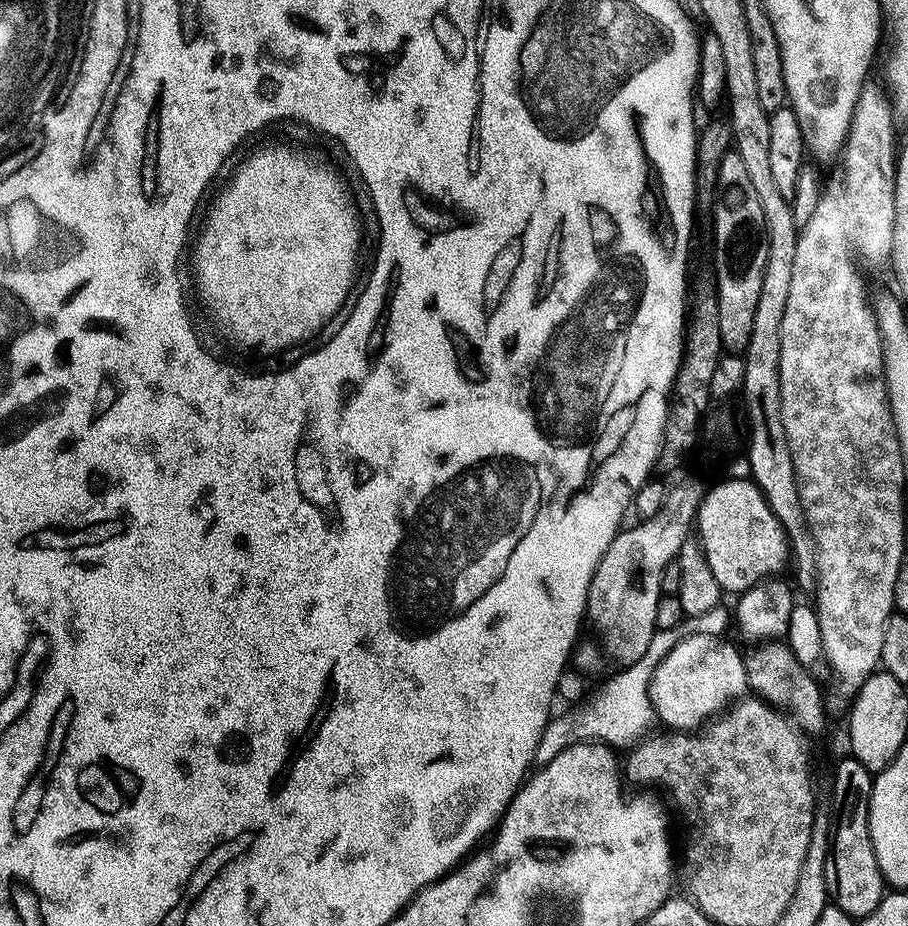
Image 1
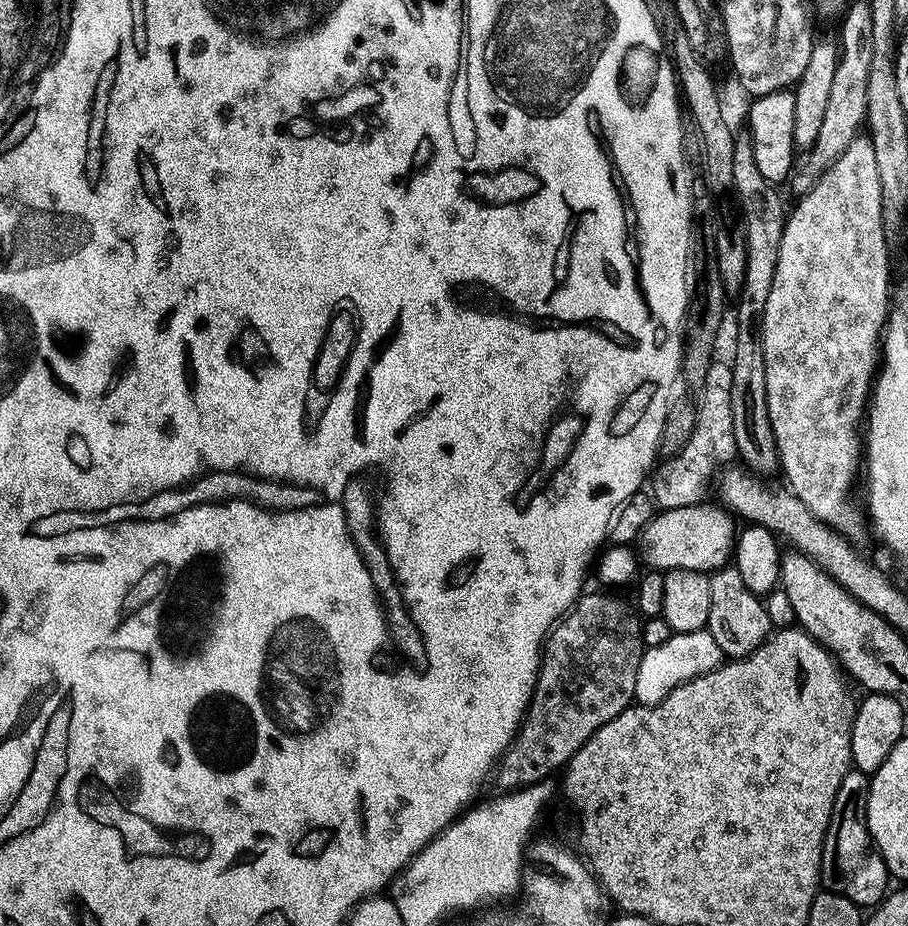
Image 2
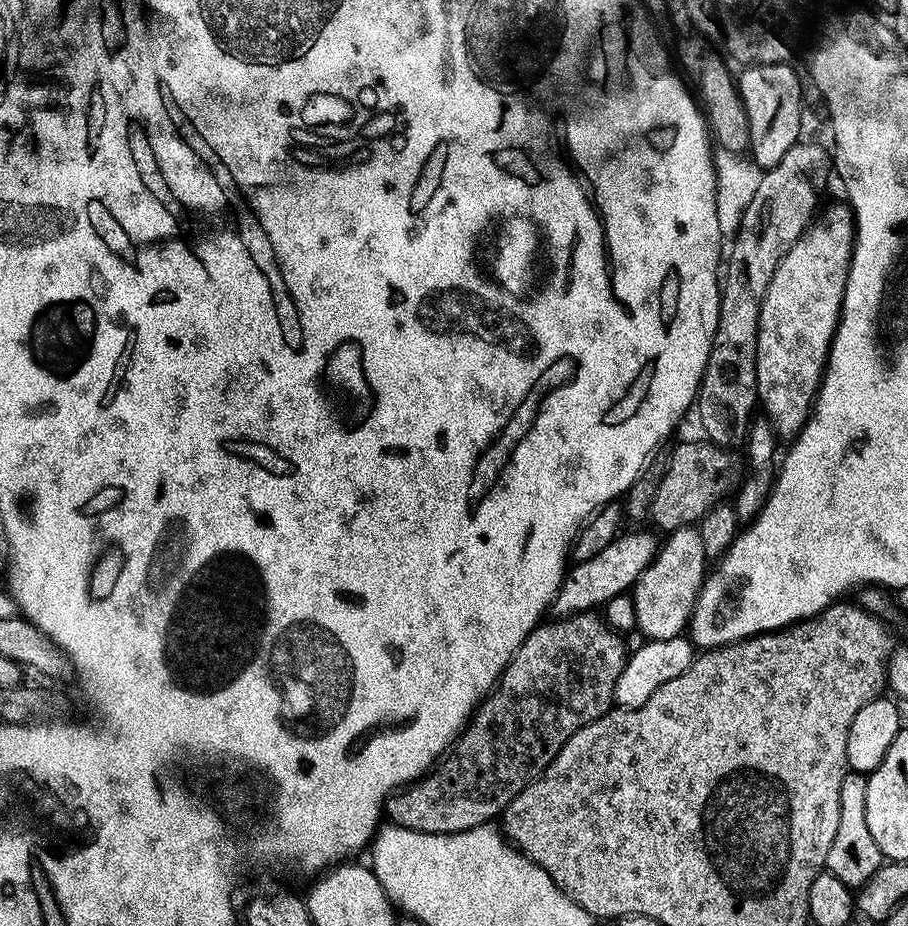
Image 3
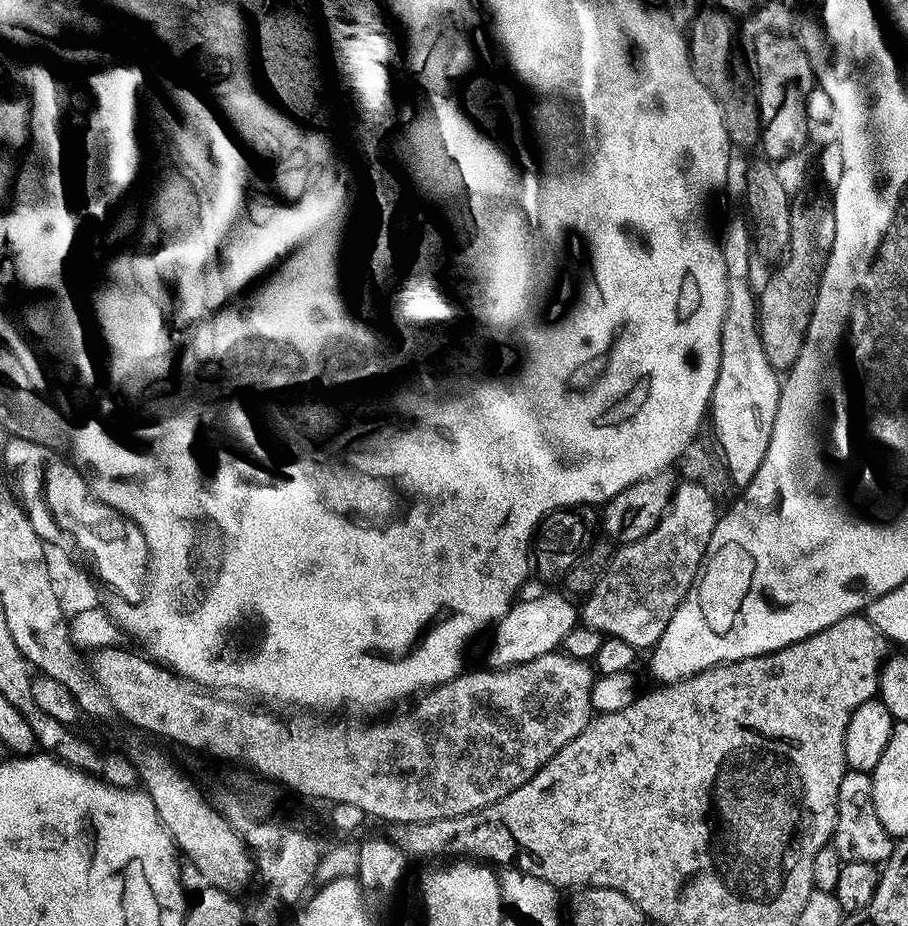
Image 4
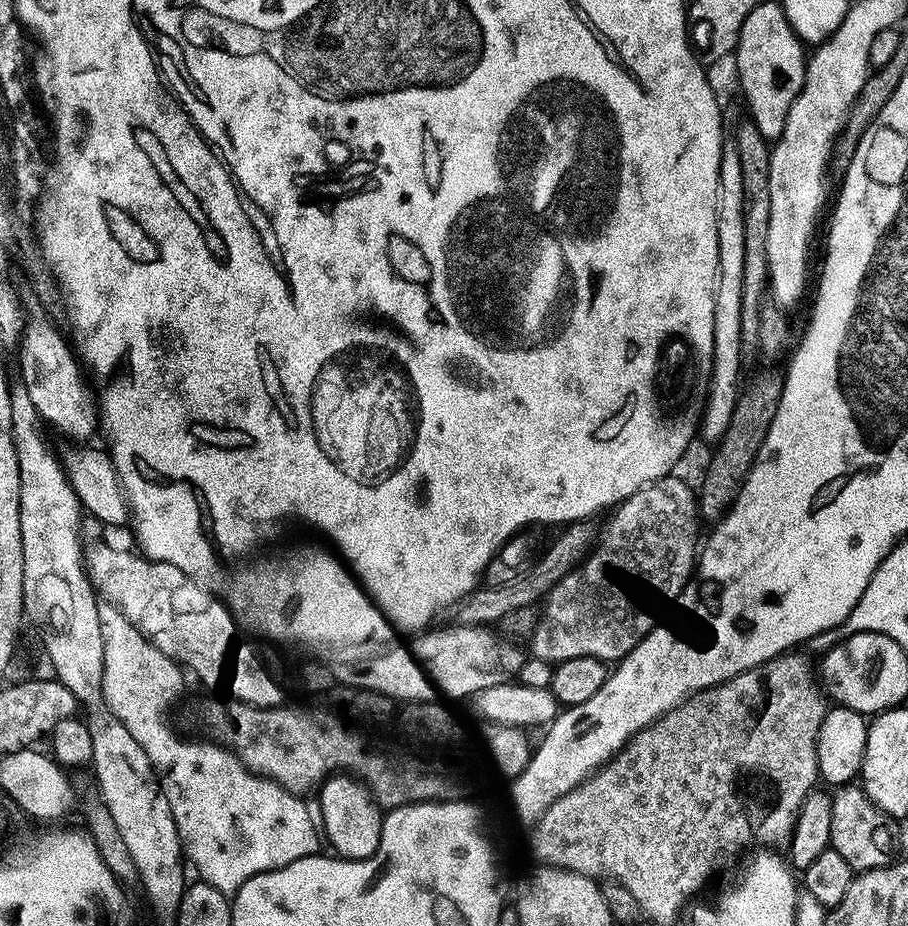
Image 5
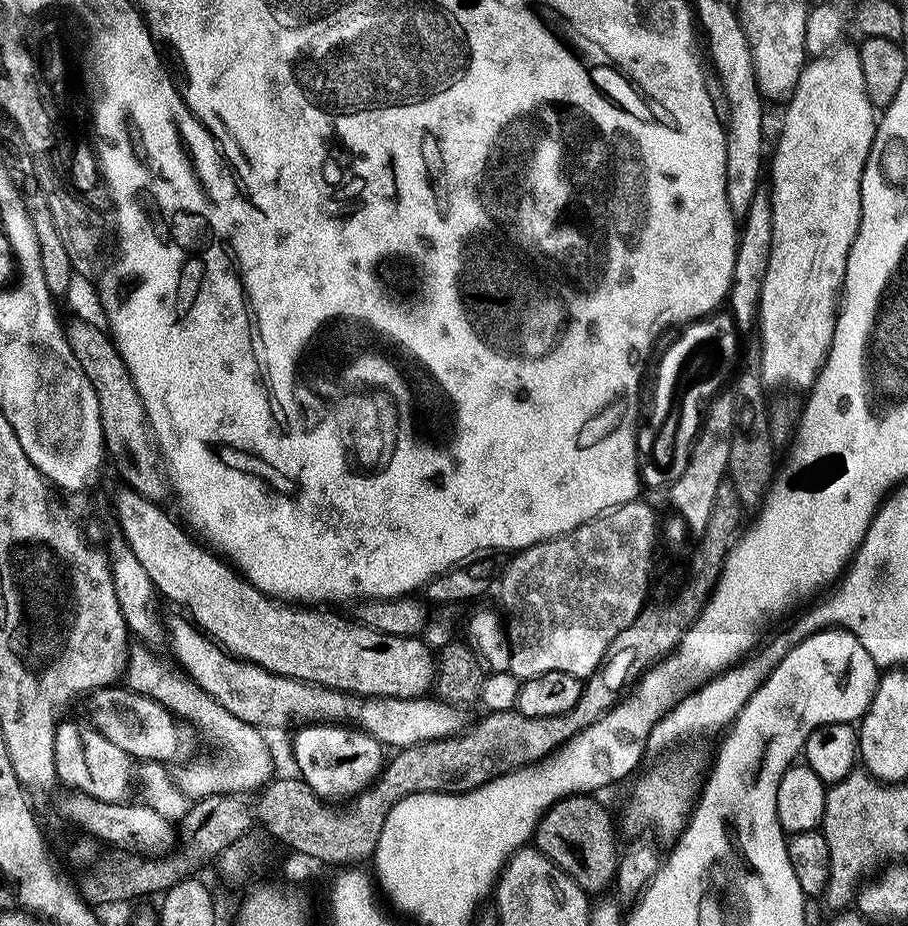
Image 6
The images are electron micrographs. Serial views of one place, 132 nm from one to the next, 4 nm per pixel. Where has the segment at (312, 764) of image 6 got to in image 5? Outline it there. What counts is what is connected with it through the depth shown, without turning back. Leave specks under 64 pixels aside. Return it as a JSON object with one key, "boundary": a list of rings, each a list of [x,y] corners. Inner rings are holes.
{"boundary":[[[333,774],[320,786],[319,796],[318,820],[322,825],[323,839],[332,843],[331,851],[345,860],[365,860],[373,856],[382,838],[385,813],[368,787],[354,776]]]}

